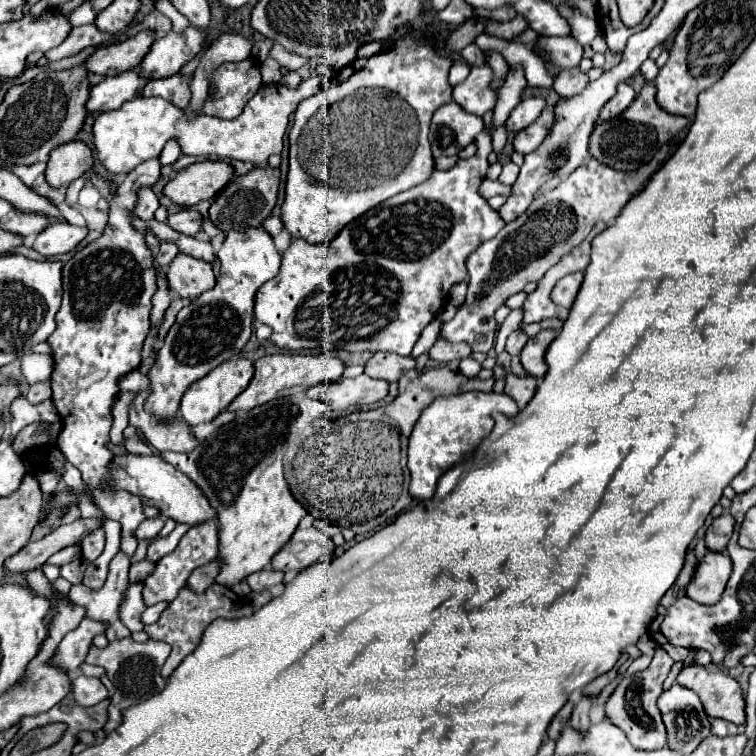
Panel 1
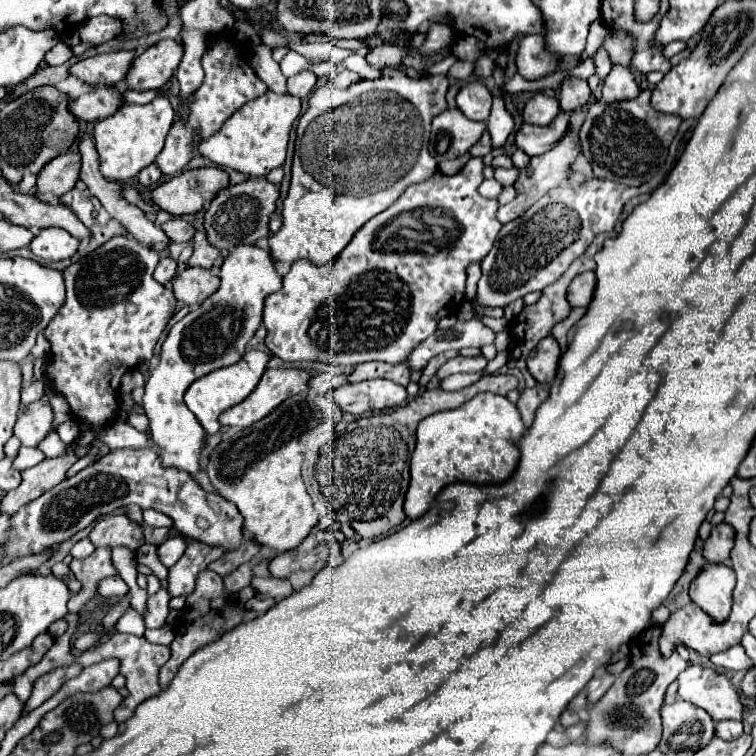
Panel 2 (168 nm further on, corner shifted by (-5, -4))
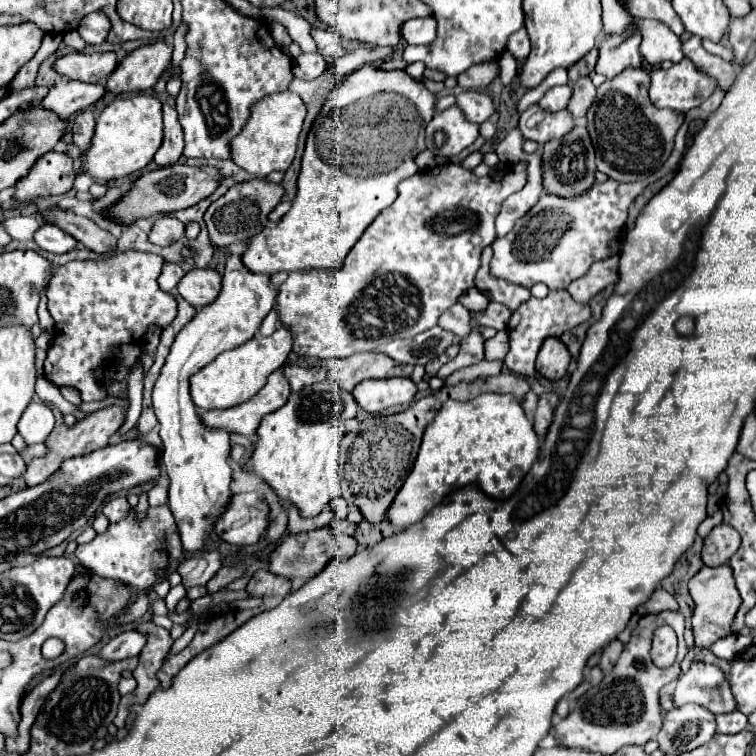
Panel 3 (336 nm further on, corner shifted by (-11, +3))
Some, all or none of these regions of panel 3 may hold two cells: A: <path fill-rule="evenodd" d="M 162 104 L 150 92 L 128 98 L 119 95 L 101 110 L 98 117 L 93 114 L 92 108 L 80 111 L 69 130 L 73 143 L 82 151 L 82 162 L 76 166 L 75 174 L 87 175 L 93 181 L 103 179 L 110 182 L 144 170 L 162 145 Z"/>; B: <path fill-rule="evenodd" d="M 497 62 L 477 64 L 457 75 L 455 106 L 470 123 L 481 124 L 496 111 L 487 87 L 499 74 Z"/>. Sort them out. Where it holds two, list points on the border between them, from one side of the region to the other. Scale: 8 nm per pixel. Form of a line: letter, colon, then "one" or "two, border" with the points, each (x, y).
A: two, border (96, 117), (89, 145), (82, 152)
B: two, border (457, 89), (482, 89), (486, 91)

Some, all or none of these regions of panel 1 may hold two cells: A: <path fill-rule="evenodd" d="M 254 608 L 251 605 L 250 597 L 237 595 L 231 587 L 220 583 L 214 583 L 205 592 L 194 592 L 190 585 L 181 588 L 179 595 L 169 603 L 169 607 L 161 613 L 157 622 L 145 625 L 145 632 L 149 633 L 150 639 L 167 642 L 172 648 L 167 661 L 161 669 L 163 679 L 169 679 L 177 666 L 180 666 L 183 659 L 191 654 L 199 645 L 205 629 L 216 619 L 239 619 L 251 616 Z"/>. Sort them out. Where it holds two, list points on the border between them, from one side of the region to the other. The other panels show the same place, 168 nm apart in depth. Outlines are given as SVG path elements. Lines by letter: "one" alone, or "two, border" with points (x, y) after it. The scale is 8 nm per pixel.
A: one

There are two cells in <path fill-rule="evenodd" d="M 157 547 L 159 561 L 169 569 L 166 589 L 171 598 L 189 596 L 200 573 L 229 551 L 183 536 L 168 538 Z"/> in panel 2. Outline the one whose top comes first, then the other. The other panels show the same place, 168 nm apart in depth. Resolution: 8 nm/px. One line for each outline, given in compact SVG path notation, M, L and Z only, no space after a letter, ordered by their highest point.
M181 536L172 539L168 538L157 547L159 561L169 569L171 566L174 566L180 558L182 558L186 544L183 540L183 536Z
M183 537L183 540L186 544L184 555L168 570L166 589L171 598L189 596L200 573L229 551L222 546L203 544L190 537Z

